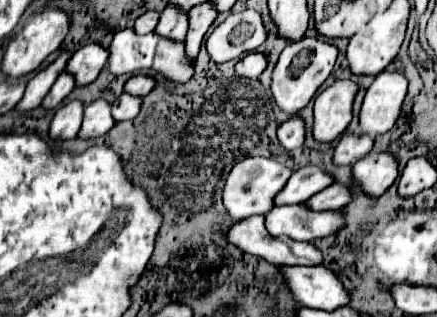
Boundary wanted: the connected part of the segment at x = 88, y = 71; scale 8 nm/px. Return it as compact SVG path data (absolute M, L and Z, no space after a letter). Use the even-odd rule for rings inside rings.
M87 43L79 51L75 51L71 61L67 63L67 71L75 75L77 85L87 85L97 79L107 63L107 57L107 49L103 49L99 43Z

